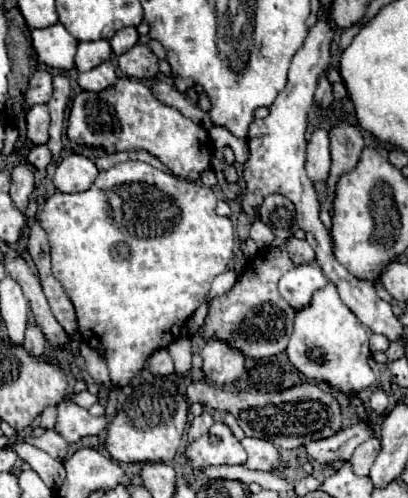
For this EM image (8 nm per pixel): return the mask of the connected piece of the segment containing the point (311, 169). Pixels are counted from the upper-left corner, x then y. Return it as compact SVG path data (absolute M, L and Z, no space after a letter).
M319 128L319 130L315 130L311 134L311 140L307 144L307 162L305 162L307 176L313 182L327 180L329 164L331 164L331 158L329 158L329 136L327 136L327 132L323 128Z

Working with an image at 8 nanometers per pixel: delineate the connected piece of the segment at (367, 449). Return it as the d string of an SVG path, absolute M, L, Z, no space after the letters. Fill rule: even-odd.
M371 438L371 440L363 442L361 446L357 446L355 452L353 452L353 456L351 456L351 460L349 460L353 464L355 474L367 476L369 474L369 468L373 466L373 462L375 462L375 458L379 454L379 450L381 450L379 438Z

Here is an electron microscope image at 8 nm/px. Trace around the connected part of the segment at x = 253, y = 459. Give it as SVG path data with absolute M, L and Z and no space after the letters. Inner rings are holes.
M245 438L245 440L241 440L241 444L243 444L245 452L249 454L247 462L243 464L245 468L271 472L271 470L279 470L283 466L281 452L279 452L279 448L271 440Z

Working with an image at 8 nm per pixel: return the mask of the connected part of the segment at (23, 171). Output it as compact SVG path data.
M17 166L11 172L11 190L9 190L9 196L13 200L13 206L19 212L27 210L31 192L33 192L33 172L31 172L31 168L29 166Z

